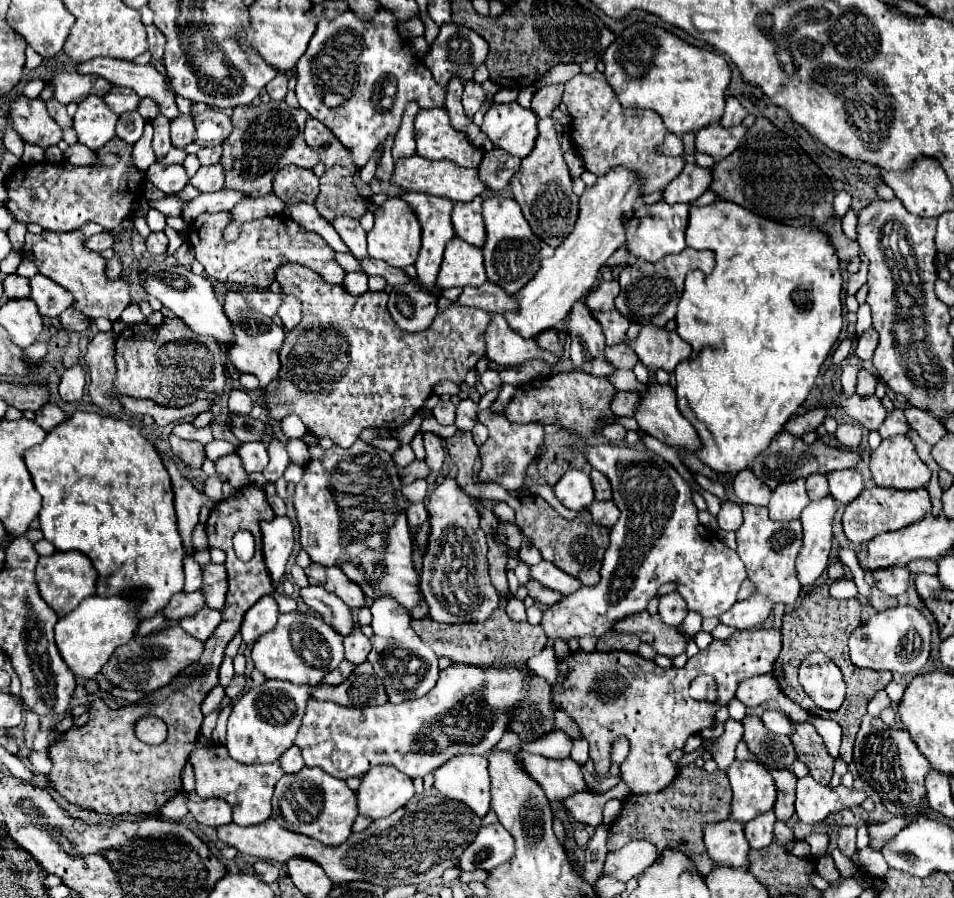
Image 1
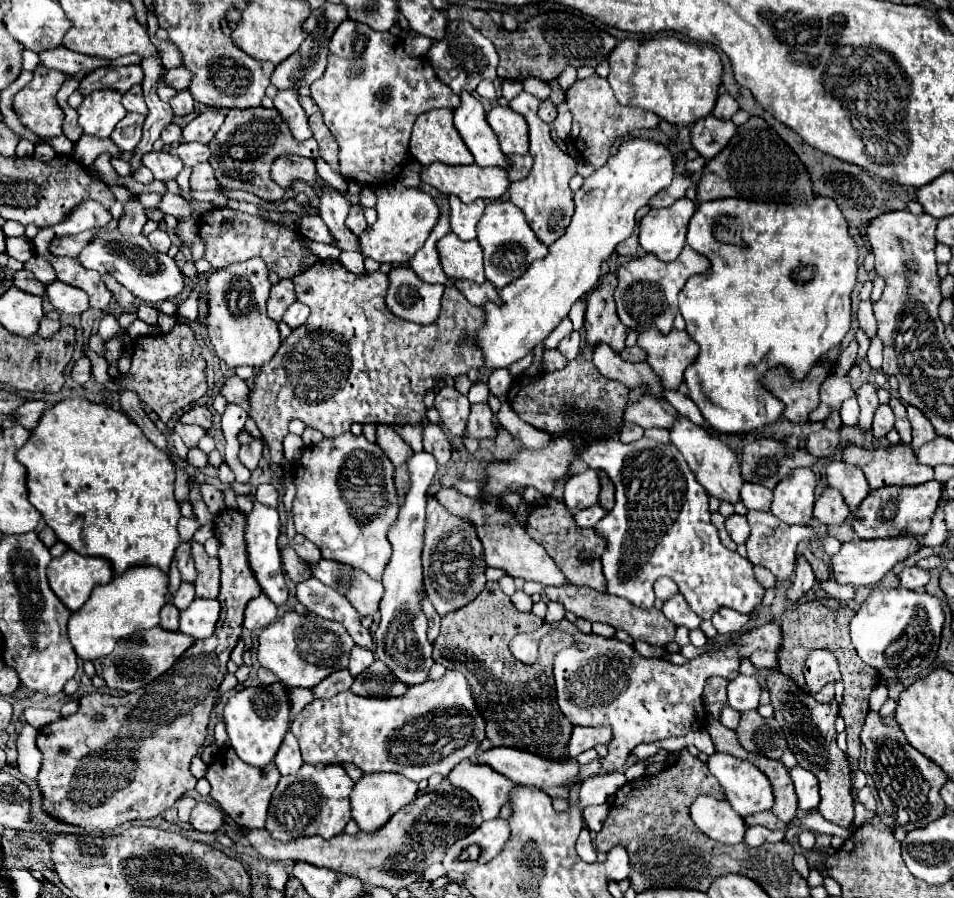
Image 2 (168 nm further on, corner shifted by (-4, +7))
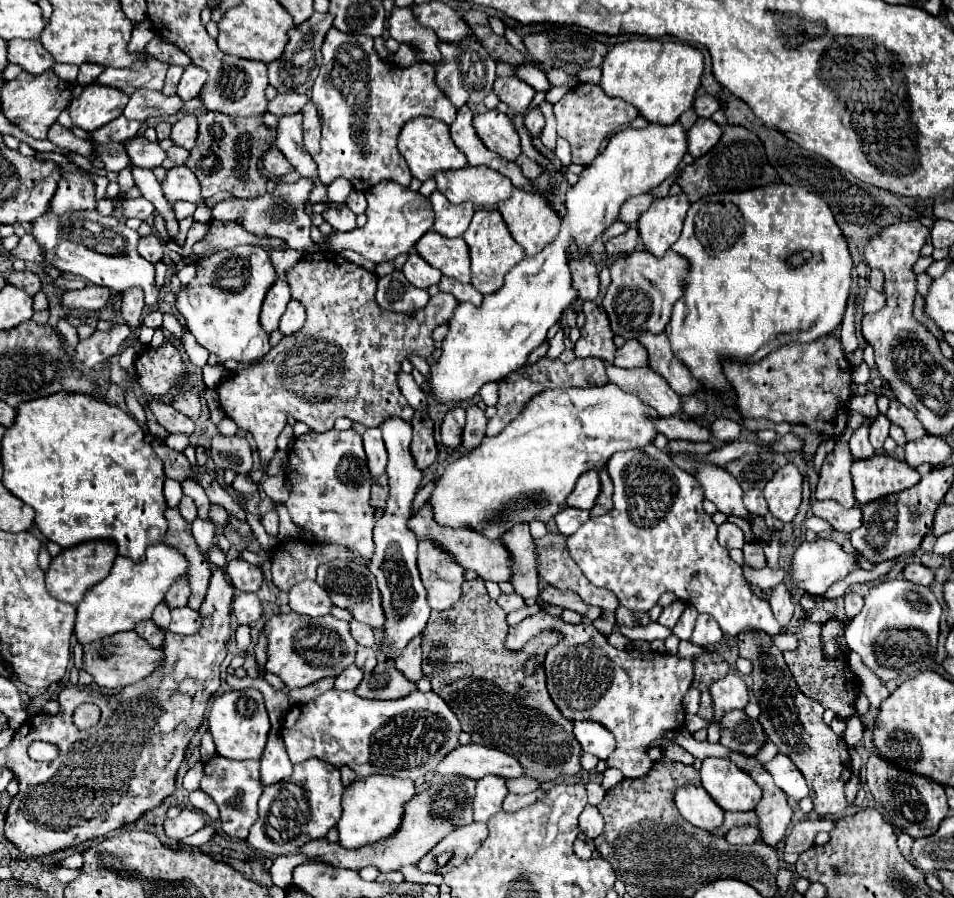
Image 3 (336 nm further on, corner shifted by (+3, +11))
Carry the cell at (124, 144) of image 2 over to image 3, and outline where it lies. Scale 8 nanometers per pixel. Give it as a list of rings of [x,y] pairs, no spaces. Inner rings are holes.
[[[118,116],[118,120],[112,120],[110,124],[106,124],[106,128],[98,128],[98,132],[92,132],[92,136],[96,142],[102,142],[102,144],[124,142],[124,140],[134,138],[138,128],[140,128],[140,122],[126,120],[124,116]]]

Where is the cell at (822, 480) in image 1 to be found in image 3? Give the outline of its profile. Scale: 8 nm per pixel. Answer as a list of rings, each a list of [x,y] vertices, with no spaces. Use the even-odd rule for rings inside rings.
[[[816,500],[812,504],[812,514],[826,520],[834,530],[840,532],[852,532],[862,524],[862,512],[858,506],[846,510],[834,500]]]

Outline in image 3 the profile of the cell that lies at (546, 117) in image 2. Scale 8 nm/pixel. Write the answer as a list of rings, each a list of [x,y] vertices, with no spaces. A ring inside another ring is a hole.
[[[540,106],[532,108],[532,110],[526,114],[524,124],[526,124],[526,128],[530,130],[532,136],[540,136],[540,132],[542,132],[542,128],[544,128],[544,114],[540,112]]]

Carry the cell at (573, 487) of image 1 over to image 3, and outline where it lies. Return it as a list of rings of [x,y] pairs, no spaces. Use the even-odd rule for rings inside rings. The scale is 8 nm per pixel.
[[[584,472],[578,478],[578,484],[574,486],[574,492],[566,498],[566,504],[572,508],[584,508],[590,510],[596,502],[596,496],[600,492],[600,478],[596,472]]]

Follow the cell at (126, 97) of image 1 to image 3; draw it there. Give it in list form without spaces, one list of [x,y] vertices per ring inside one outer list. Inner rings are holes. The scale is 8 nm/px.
[[[138,90],[130,96],[128,106],[124,108],[124,116],[128,120],[138,120],[144,122],[152,116],[162,116],[162,114],[174,114],[182,108],[182,100],[178,96],[164,96],[160,92],[150,92],[150,90]]]

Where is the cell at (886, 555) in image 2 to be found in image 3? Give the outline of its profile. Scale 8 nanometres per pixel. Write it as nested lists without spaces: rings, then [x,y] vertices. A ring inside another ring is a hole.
[[[832,540],[802,542],[794,552],[790,576],[800,590],[826,594],[834,582],[846,578],[856,568],[856,560],[856,552],[846,552]]]

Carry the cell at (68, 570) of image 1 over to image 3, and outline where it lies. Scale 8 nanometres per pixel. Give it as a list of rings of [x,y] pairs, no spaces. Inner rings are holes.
[[[104,540],[84,542],[74,548],[66,548],[58,556],[52,558],[50,568],[46,572],[46,588],[56,600],[76,606],[90,586],[94,586],[96,582],[100,582],[108,576],[116,556],[118,556],[116,546],[112,542],[104,542]]]

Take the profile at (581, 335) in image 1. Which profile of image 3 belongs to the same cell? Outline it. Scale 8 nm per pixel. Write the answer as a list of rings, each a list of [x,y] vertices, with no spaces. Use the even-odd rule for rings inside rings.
[[[606,364],[608,380],[620,386],[624,392],[632,392],[640,396],[642,402],[650,404],[660,416],[672,416],[680,412],[680,396],[666,384],[662,376],[658,376],[652,368],[618,368],[614,364]]]

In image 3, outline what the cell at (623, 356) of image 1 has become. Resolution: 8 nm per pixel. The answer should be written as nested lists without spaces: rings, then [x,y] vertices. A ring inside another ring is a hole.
[[[628,340],[622,348],[616,350],[614,364],[620,368],[638,368],[648,366],[648,354],[646,348],[638,340]]]

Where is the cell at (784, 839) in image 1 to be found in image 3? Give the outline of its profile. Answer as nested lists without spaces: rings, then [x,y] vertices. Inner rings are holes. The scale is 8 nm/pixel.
[[[752,810],[752,812],[726,812],[724,814],[724,824],[720,828],[720,832],[728,832],[730,828],[734,826],[740,826],[740,824],[750,824],[750,826],[758,826],[758,814]]]

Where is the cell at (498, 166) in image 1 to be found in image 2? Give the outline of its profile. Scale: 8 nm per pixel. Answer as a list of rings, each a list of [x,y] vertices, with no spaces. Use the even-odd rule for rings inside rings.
[[[529,154],[525,156],[509,156],[511,158],[511,168],[509,168],[509,180],[517,182],[523,180],[525,176],[529,176],[531,166],[533,166],[533,158]]]

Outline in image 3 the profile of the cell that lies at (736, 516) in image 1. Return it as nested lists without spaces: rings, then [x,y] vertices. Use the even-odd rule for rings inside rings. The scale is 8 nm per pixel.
[[[724,522],[718,526],[718,542],[724,548],[742,548],[744,546],[744,532],[730,522]]]

